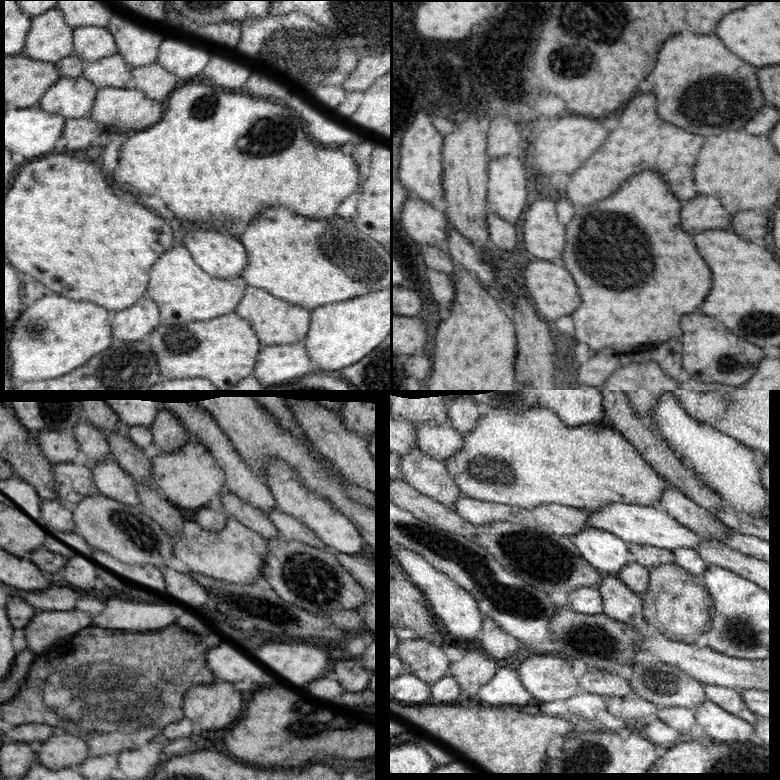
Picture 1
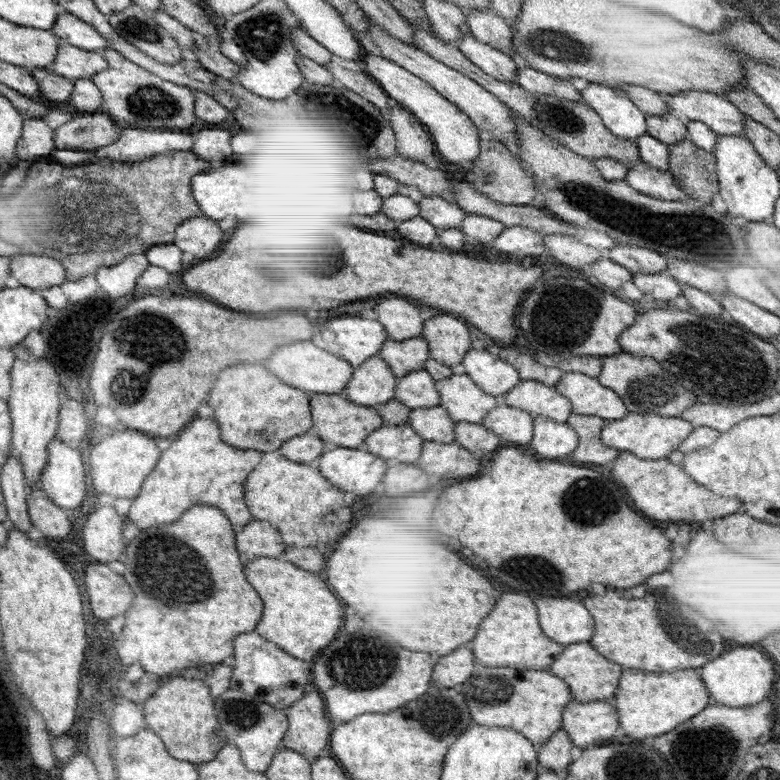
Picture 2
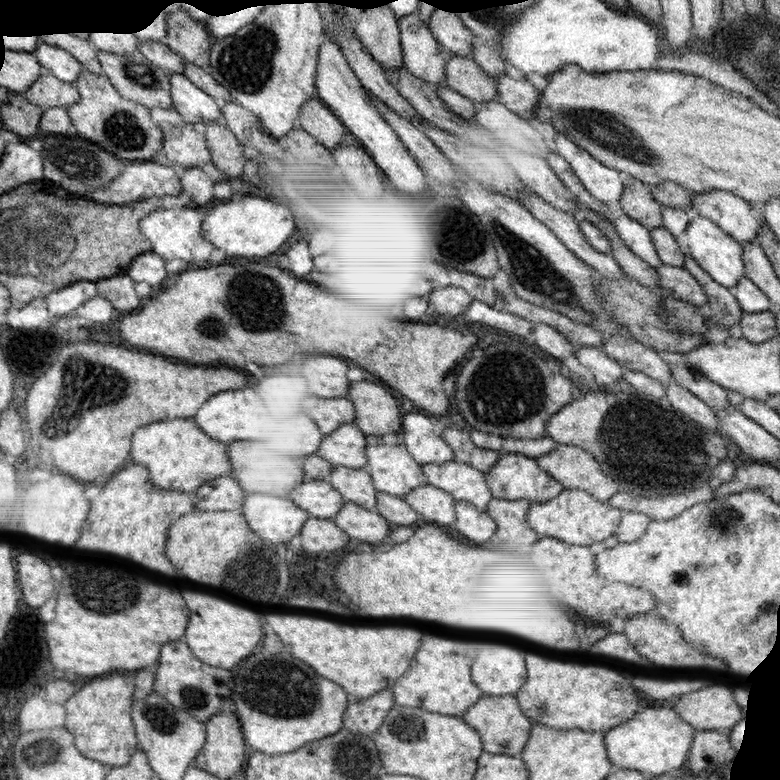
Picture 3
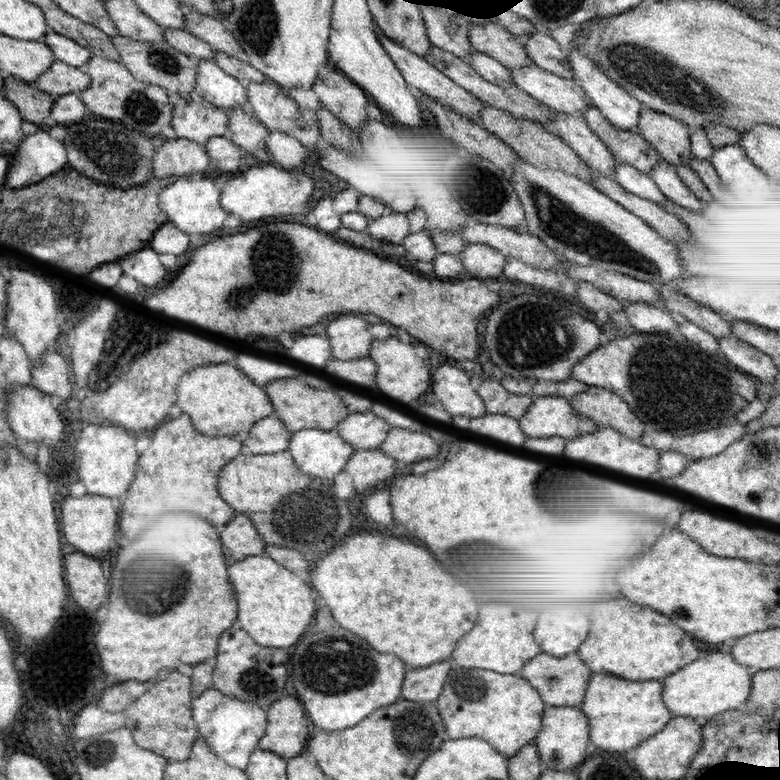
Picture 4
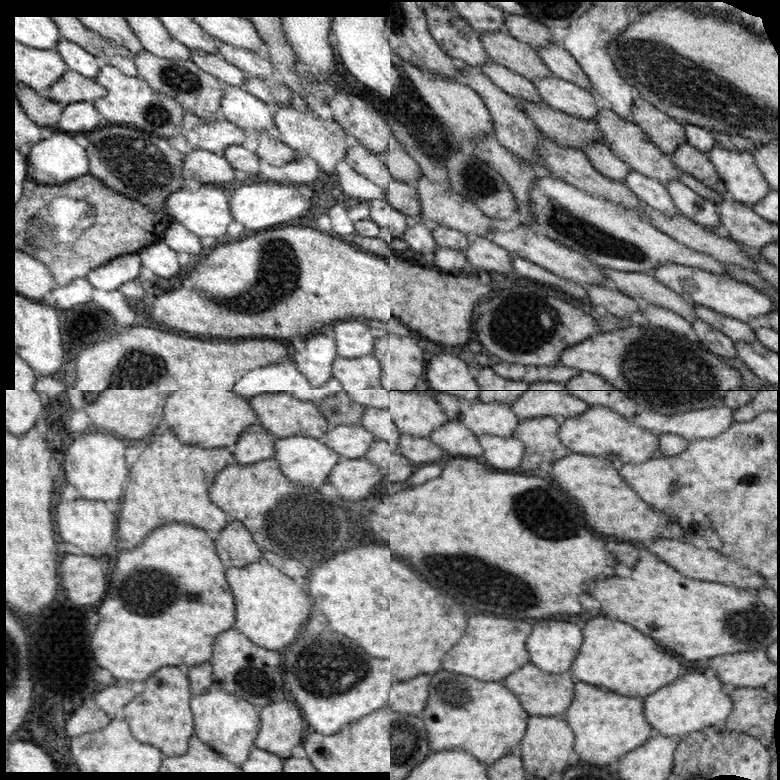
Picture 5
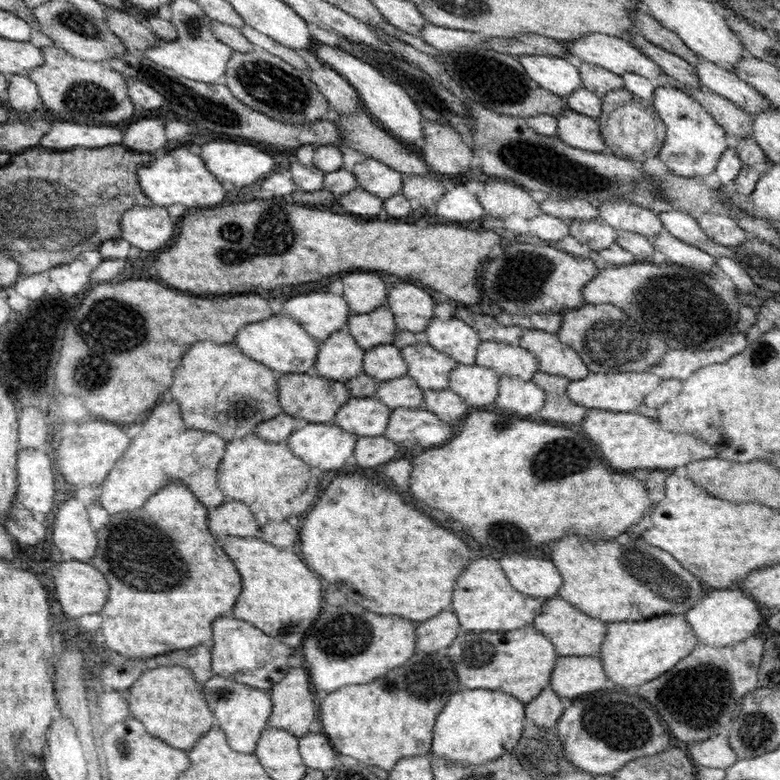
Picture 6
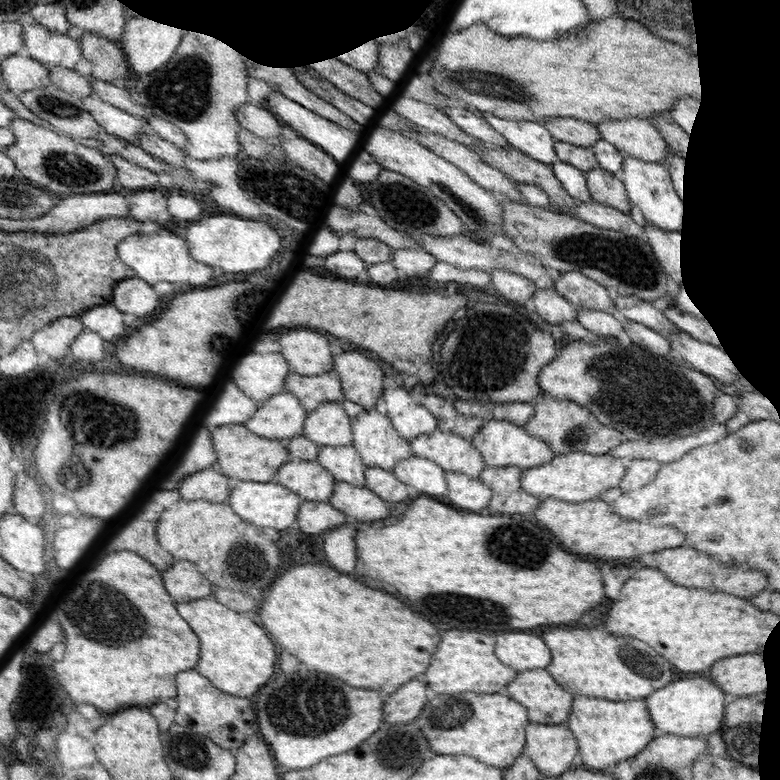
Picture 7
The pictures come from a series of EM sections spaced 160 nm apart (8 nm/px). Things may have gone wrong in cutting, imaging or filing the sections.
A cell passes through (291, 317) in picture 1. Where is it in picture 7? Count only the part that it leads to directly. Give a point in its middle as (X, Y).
(537, 691)

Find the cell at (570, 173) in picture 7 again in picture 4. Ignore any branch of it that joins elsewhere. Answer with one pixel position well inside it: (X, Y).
(667, 180)

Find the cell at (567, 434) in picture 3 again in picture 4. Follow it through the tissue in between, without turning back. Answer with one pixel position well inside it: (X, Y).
(656, 376)

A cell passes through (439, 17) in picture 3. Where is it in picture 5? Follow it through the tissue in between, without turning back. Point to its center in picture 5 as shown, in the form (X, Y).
(484, 19)

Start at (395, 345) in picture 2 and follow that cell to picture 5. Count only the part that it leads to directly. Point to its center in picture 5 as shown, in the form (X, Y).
(358, 376)

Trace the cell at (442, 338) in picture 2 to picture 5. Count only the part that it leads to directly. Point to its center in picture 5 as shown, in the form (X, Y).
(395, 363)

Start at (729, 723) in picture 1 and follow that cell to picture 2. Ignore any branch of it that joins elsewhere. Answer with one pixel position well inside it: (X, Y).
(746, 315)

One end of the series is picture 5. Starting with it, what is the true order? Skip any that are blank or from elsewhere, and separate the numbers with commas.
5, 4, 3, 7, 2, 6, 1

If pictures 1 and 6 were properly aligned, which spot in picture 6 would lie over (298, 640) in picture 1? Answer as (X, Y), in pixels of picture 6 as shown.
(253, 138)

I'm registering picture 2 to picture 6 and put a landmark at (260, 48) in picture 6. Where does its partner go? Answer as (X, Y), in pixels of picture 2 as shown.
(329, 68)

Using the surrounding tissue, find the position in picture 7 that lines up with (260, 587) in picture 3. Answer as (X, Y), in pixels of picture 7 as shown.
(252, 568)

